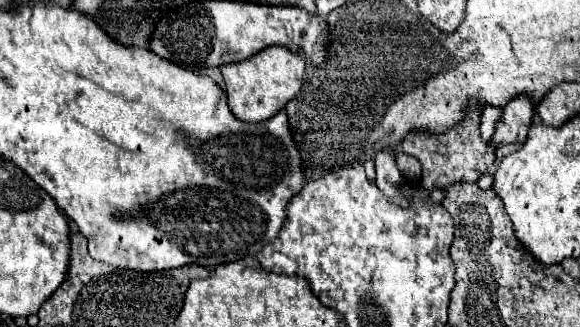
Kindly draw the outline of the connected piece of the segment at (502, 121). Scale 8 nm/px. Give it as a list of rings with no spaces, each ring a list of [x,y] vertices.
[[[518,96],[512,98],[504,108],[502,116],[496,122],[494,134],[490,138],[492,146],[504,146],[504,144],[524,144],[528,138],[528,130],[534,124],[536,106],[530,96]]]

